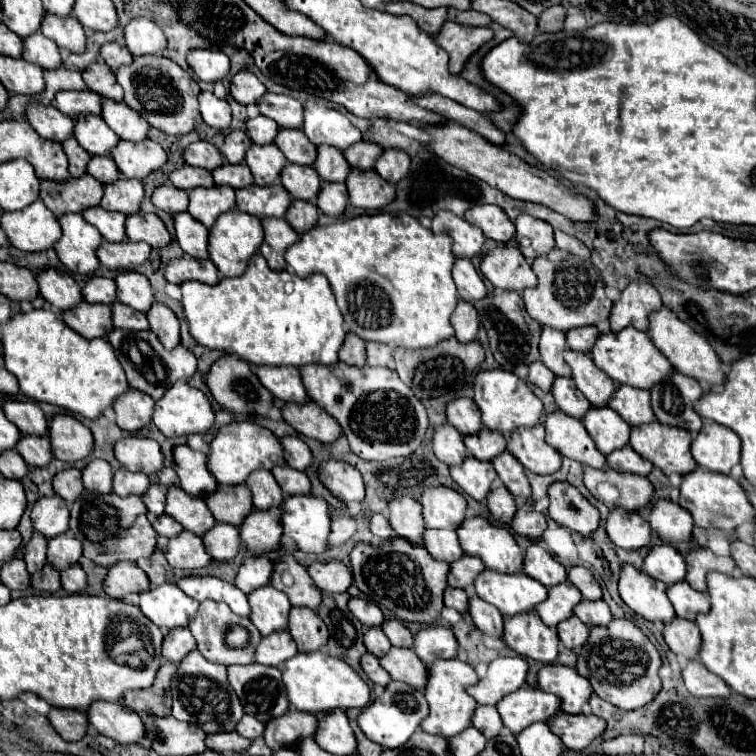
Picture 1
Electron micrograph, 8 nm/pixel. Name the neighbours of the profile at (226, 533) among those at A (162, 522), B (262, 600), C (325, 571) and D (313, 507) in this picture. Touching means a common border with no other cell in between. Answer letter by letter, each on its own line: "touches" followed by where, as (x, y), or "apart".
A: apart
B: apart
C: apart
D: apart

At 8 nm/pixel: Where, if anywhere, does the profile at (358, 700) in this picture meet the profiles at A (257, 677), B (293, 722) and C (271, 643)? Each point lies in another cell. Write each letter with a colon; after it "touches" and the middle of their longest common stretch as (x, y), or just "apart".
A: touches (284, 687)
B: touches (302, 711)
C: touches (287, 660)

